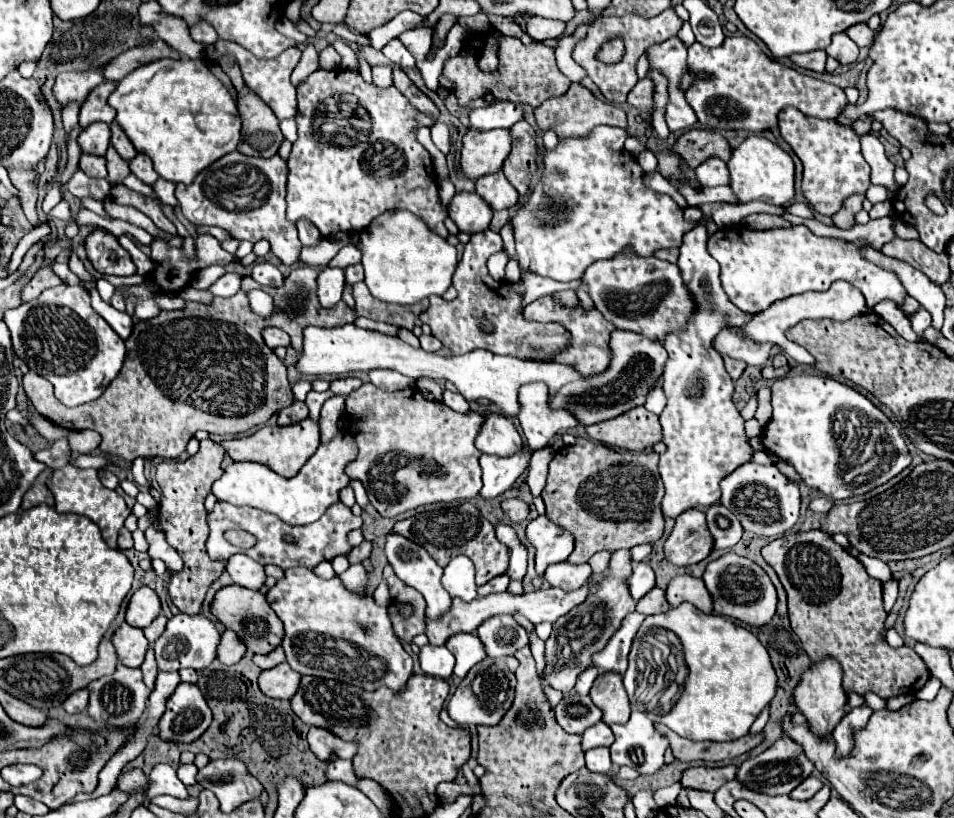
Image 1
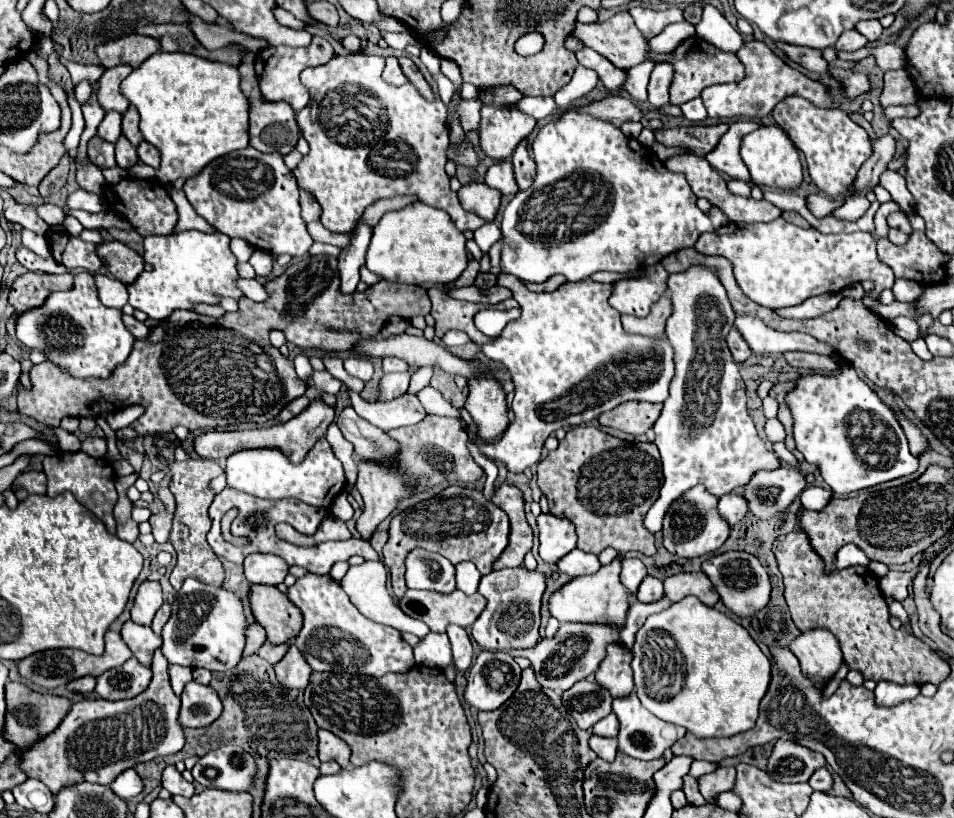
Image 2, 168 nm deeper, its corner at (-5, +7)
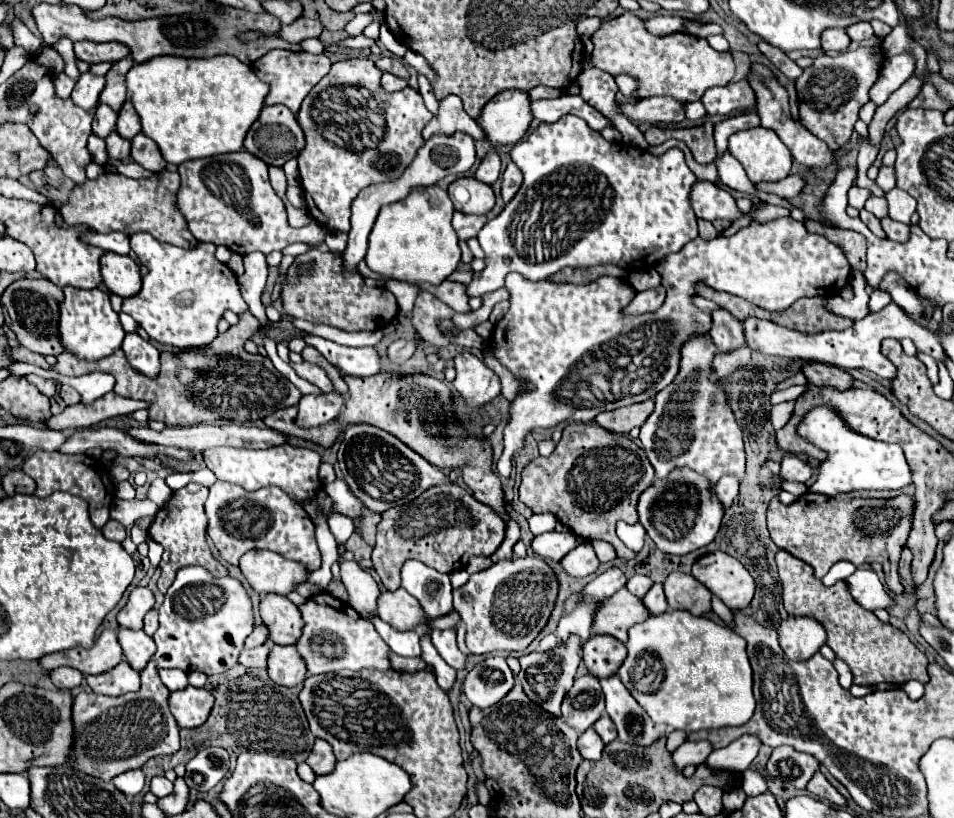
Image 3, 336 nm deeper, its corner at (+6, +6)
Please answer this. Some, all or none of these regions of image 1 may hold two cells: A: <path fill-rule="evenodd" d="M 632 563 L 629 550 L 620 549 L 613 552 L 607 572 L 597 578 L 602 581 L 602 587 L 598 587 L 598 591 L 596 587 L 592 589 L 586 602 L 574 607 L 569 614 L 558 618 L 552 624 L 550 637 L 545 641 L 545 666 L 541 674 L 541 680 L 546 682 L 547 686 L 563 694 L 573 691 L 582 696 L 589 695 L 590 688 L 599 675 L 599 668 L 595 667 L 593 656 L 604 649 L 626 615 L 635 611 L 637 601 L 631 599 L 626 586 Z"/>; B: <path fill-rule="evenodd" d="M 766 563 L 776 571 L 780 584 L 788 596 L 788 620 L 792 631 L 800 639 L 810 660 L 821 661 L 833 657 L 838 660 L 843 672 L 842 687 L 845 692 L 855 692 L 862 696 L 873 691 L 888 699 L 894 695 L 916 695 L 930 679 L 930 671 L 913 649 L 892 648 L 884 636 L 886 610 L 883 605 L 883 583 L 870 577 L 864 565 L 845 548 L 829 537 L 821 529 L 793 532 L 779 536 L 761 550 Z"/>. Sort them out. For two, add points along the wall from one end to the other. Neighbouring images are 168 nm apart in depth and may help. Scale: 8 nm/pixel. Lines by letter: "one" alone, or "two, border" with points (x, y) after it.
A: two, border (594, 666), (590, 666), (577, 677), (572, 690)
B: one

